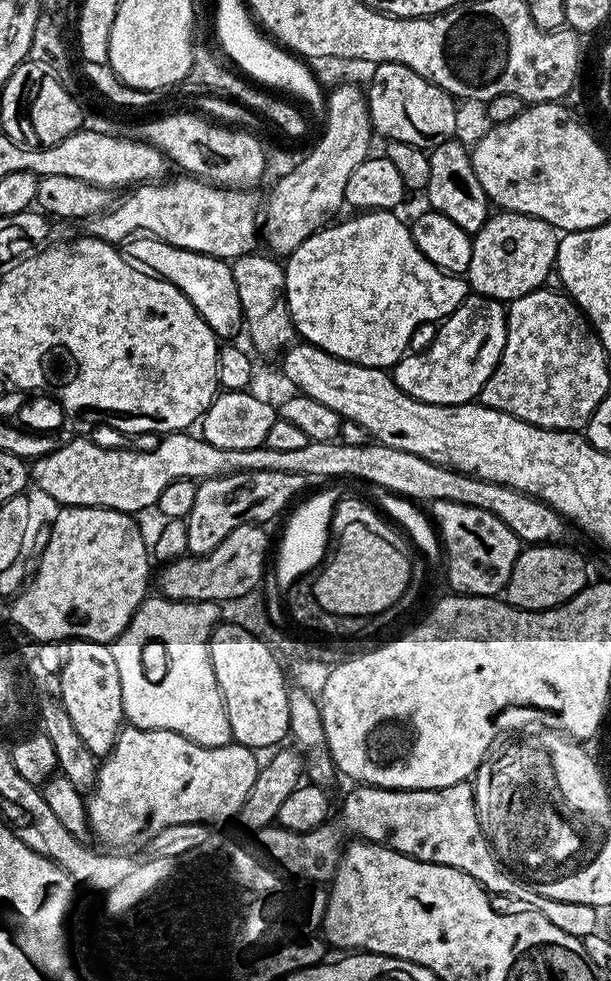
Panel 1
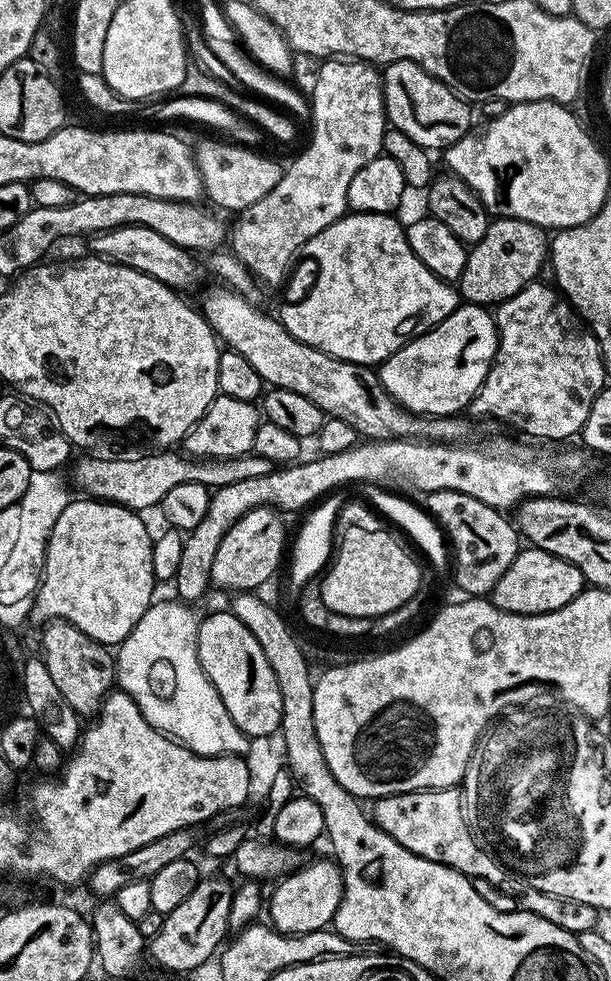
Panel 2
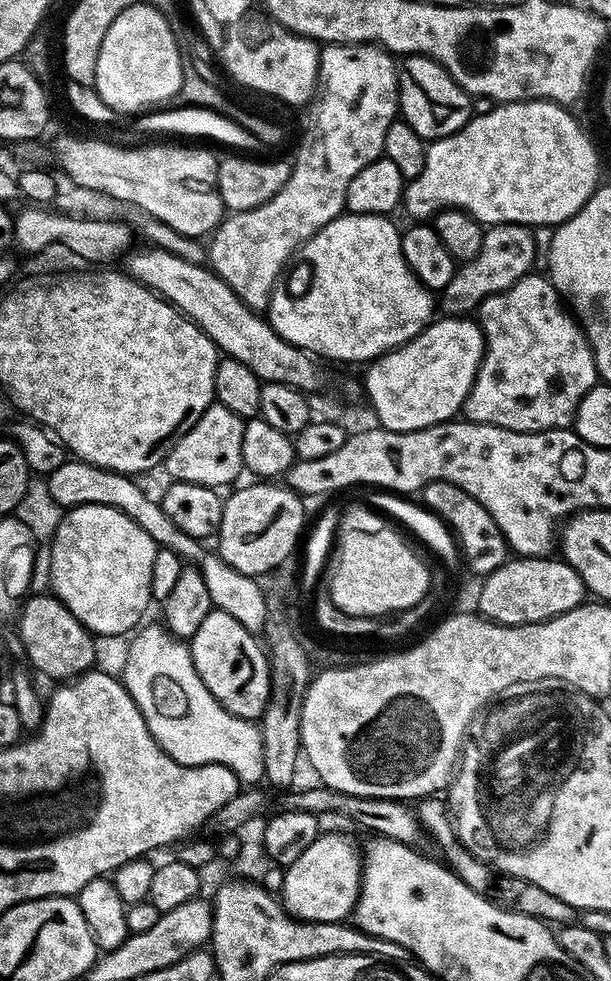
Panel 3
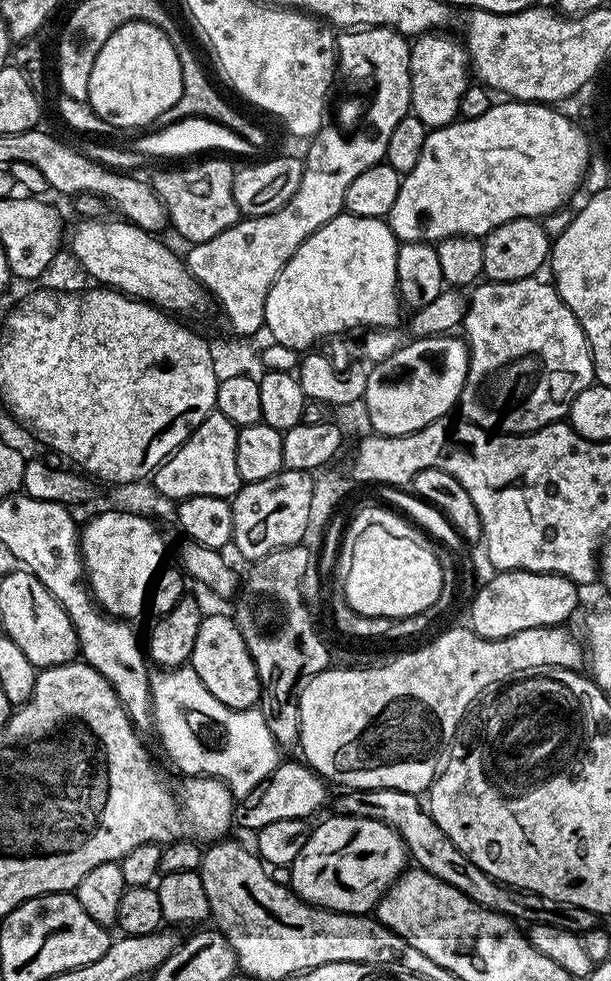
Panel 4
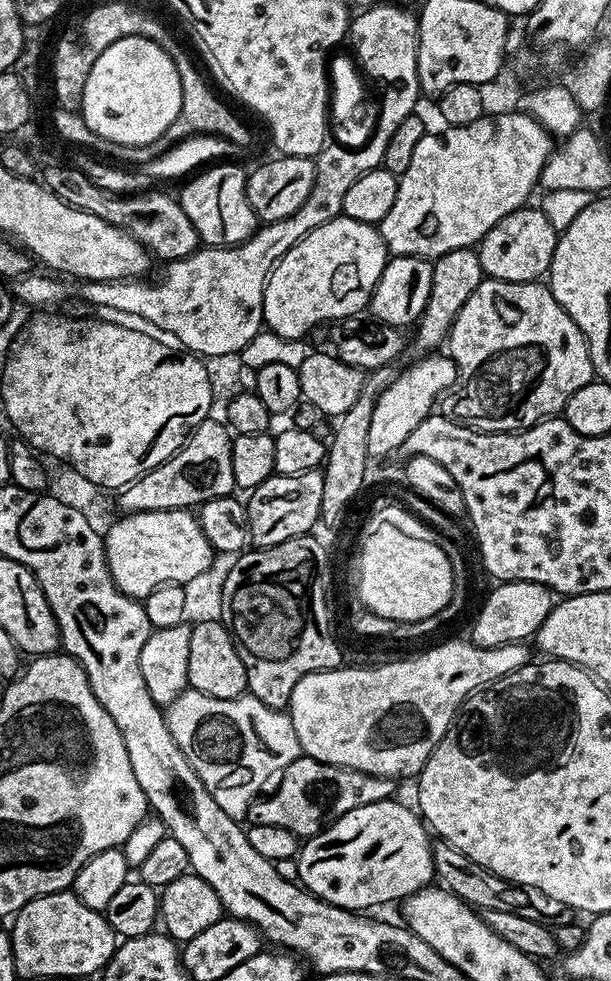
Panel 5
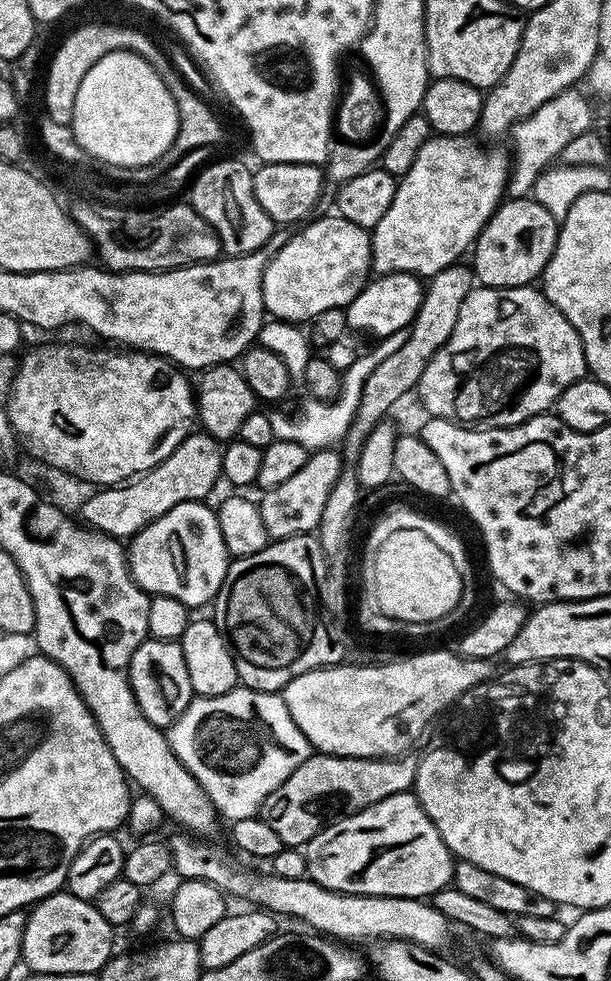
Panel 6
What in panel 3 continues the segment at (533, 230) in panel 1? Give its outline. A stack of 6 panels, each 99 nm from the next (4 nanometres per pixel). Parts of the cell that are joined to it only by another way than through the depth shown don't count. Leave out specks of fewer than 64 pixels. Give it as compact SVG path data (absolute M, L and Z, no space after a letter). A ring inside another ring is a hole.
M523 224L491 225L482 238L482 250L478 250L473 260L463 261L455 278L439 293L439 311L448 318L460 318L465 314L475 313L487 296L504 292L514 286L514 282L529 275L533 271L534 260L535 238L531 227Z

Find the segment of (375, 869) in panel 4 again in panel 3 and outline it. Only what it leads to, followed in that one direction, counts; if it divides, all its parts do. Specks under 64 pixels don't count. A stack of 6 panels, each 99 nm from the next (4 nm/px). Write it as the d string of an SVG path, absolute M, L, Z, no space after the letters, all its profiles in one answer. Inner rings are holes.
M325 831L302 855L284 868L285 882L279 895L284 908L298 920L339 924L353 915L360 896L362 856L344 836Z

